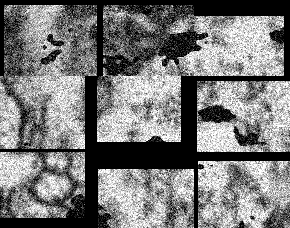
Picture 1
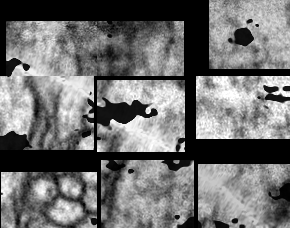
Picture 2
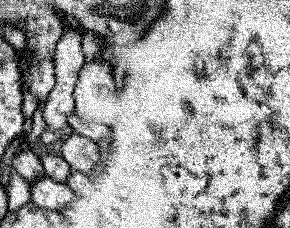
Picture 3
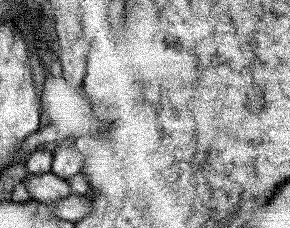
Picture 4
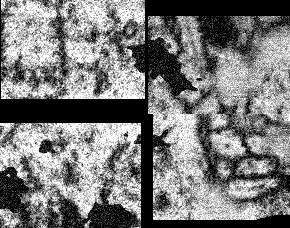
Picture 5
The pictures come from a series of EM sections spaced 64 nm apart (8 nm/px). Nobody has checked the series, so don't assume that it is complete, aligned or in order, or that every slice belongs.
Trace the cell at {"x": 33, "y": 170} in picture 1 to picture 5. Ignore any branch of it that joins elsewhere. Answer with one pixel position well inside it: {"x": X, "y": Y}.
{"x": 257, "y": 144}

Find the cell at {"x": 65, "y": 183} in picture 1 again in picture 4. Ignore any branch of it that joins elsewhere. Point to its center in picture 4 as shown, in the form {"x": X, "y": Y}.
{"x": 47, "y": 188}

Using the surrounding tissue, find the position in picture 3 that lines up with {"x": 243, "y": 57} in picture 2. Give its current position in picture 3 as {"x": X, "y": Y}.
{"x": 239, "y": 62}

